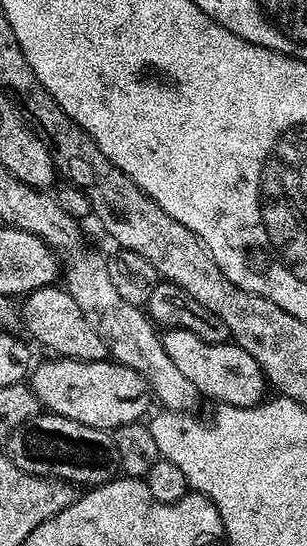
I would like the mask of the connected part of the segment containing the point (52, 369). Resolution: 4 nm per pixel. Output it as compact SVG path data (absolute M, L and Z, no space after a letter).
M56 356L48 360L50 362L38 361L31 371L33 395L48 413L67 416L67 420L79 420L79 424L87 424L87 428L110 432L146 417L145 409L151 403L149 386L139 372L127 368L122 362L80 362Z

